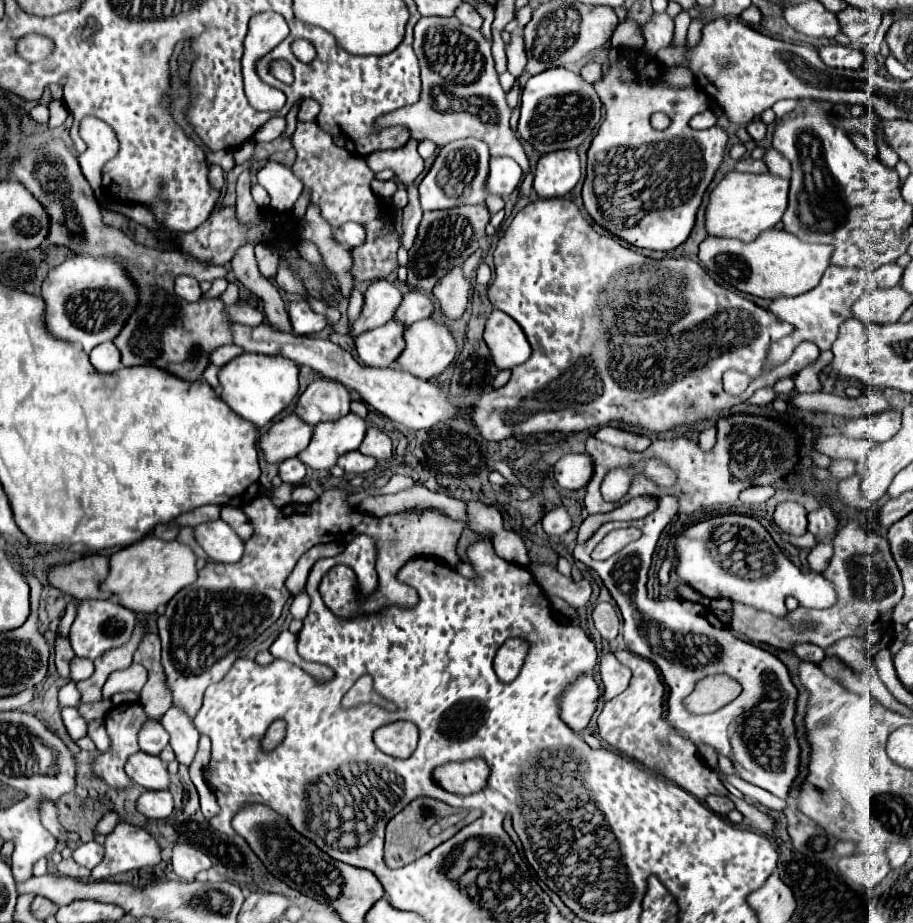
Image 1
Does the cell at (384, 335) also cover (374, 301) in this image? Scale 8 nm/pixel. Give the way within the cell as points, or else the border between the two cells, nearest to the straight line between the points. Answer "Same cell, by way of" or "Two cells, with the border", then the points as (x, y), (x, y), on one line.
Two cells, with the border (354, 339), (360, 333), (383, 326), (383, 324), (394, 319)

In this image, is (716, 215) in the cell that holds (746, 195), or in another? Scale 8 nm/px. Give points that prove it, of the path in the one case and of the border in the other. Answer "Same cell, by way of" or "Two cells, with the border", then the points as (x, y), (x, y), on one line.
Same cell, by way of (732, 207)

